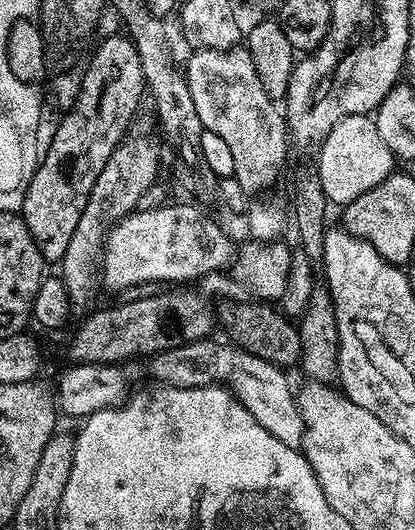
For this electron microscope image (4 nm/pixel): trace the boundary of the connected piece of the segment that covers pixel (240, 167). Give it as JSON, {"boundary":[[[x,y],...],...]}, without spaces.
{"boundary":[[[246,47],[235,49],[198,49],[186,64],[186,76],[190,87],[190,96],[194,99],[194,111],[198,111],[198,119],[202,119],[205,129],[214,131],[228,144],[234,158],[234,177],[238,179],[238,187],[242,187],[249,195],[268,191],[280,177],[280,164],[288,157],[290,138],[286,126],[286,117],[277,102],[262,87],[262,79],[258,75],[258,67],[254,67],[254,59]]]}

